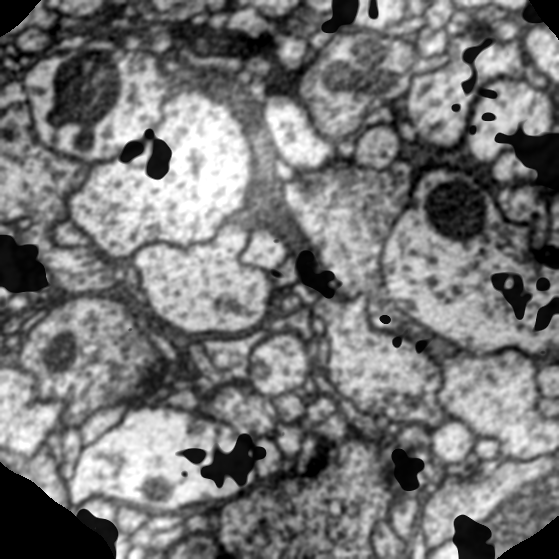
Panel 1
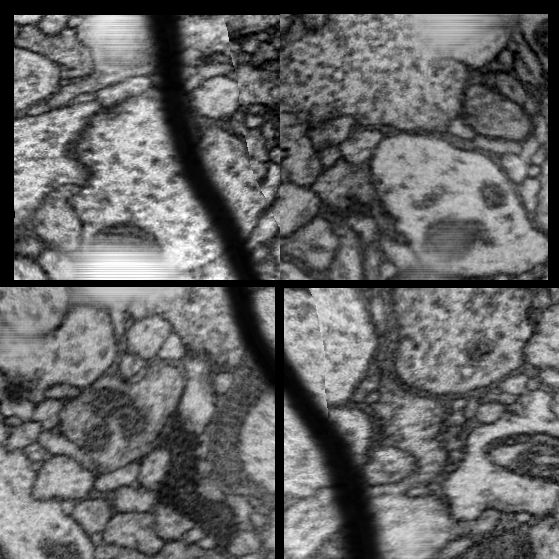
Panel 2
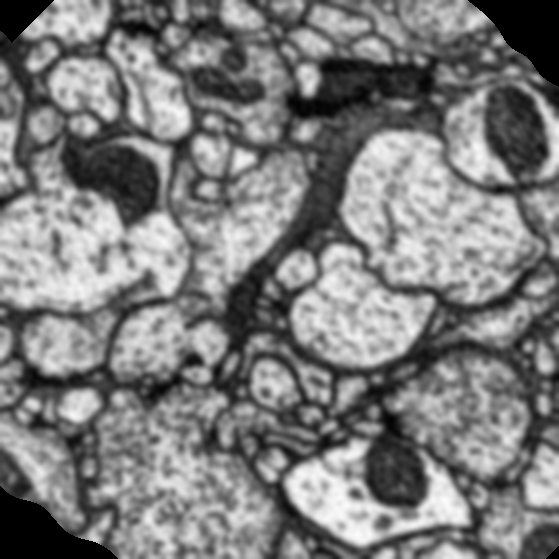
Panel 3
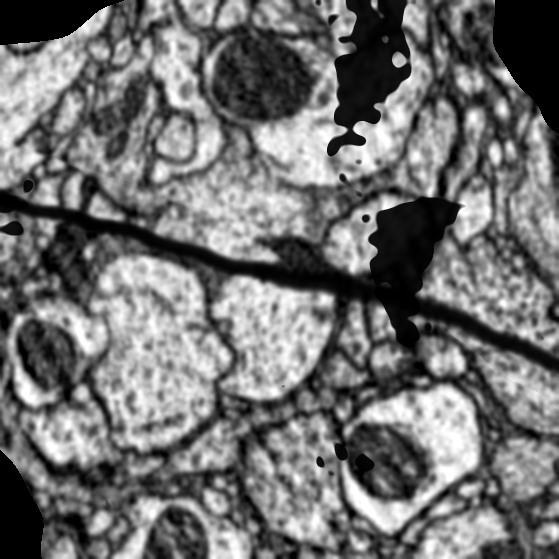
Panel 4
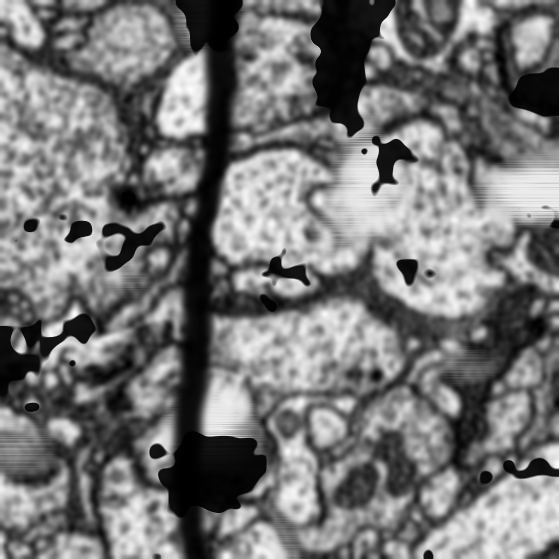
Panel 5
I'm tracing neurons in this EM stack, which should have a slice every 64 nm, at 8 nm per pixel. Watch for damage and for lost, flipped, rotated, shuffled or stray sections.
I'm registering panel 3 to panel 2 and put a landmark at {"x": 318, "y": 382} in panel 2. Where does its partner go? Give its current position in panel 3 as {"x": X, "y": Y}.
{"x": 378, "y": 311}

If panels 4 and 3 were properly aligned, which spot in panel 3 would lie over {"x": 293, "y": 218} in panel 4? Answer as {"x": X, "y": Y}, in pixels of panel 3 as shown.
{"x": 216, "y": 285}

